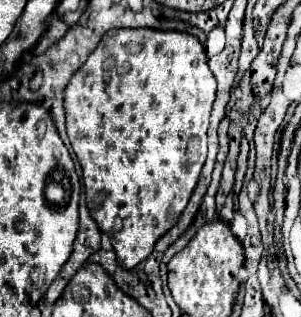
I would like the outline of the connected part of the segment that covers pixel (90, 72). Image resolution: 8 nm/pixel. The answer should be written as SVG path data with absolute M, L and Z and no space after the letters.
M110 29L98 43L98 47L88 55L86 63L72 75L66 91L64 91L64 109L66 109L66 131L68 139L72 143L72 149L82 165L82 177L84 177L84 189L86 189L86 203L90 209L90 215L98 223L100 231L110 233L114 251L118 255L118 263L122 261L126 269L136 267L146 255L150 255L156 239L164 235L176 221L178 215L186 209L186 203L198 183L204 159L206 159L206 129L208 129L208 117L216 95L216 79L208 67L208 55L204 51L204 45L190 33L180 31L158 31L158 29Z

